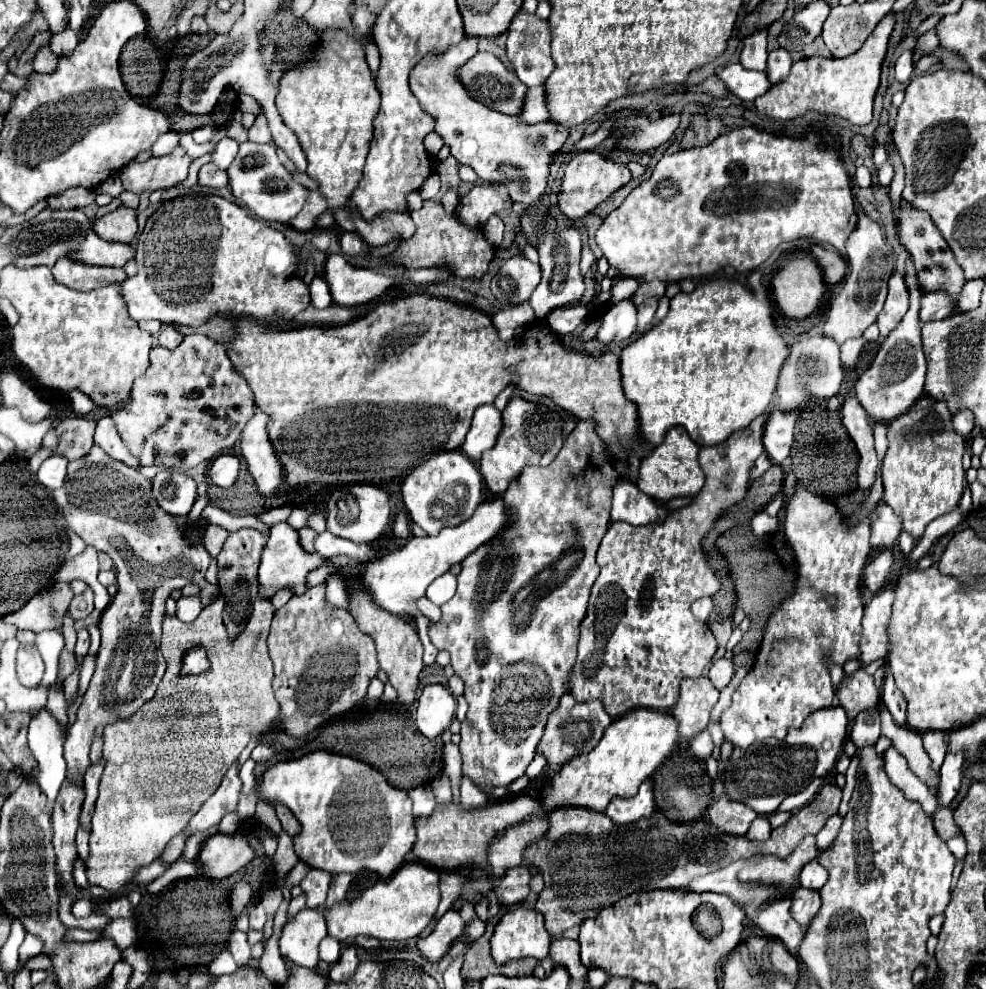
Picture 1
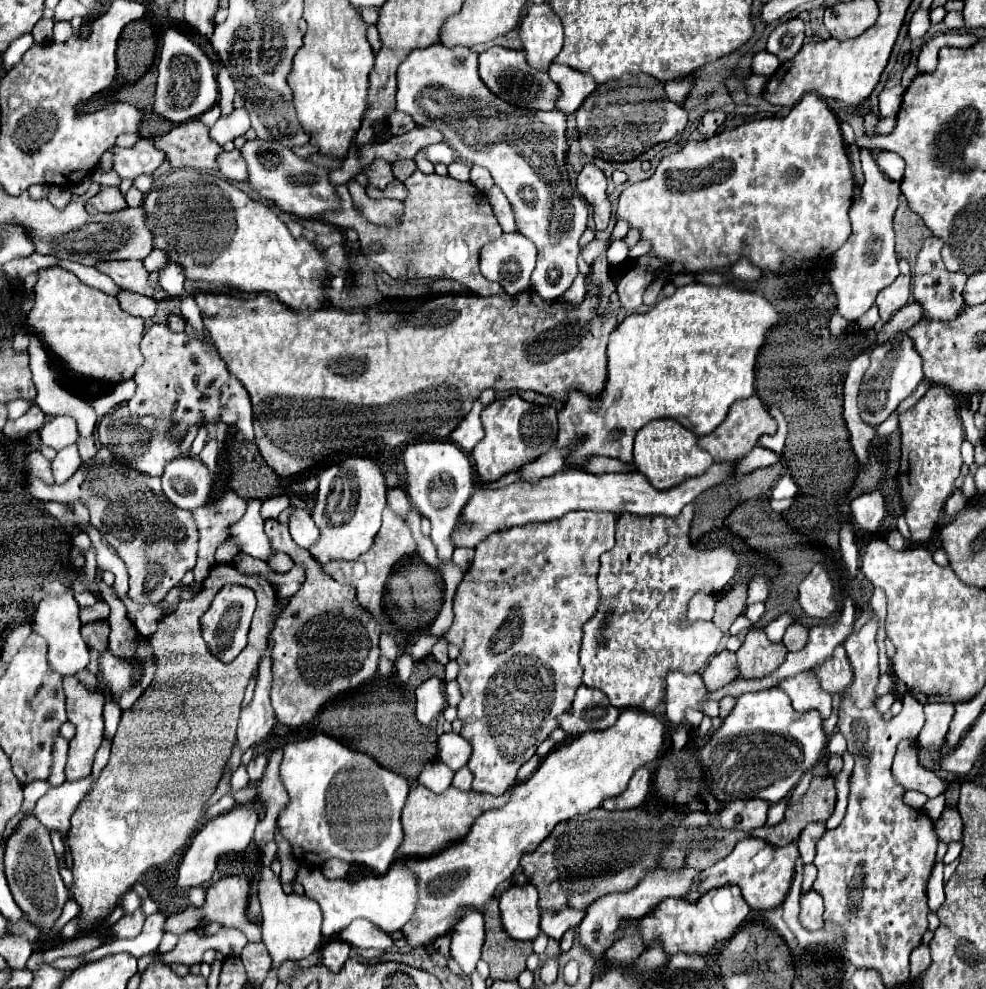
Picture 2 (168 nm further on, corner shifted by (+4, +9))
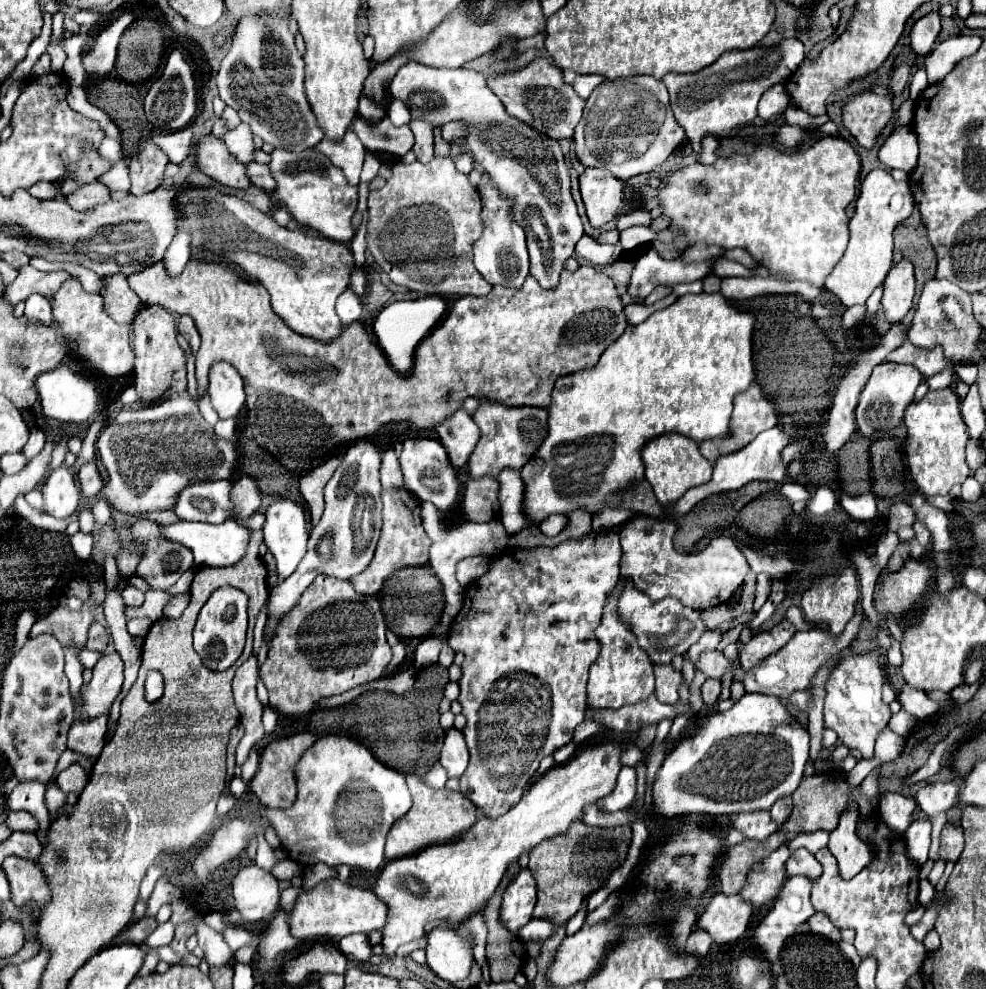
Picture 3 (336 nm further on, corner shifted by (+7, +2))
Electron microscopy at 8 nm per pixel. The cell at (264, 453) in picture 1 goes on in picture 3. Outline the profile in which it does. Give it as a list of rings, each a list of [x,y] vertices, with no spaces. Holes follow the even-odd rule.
[[[213,363],[209,371],[209,395],[219,419],[237,417],[245,405],[241,375],[229,363]]]

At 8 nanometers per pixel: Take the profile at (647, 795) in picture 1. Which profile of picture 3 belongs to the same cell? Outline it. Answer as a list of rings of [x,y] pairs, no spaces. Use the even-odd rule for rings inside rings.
[[[623,767],[617,779],[617,787],[611,795],[599,799],[597,807],[605,813],[613,813],[619,809],[627,809],[631,807],[631,803],[635,801],[635,787],[637,787],[637,773],[633,767]]]

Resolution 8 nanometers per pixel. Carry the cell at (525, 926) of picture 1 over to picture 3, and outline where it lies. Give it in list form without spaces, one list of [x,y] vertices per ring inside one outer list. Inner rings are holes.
[[[523,869],[517,879],[505,889],[501,903],[501,923],[511,933],[517,933],[533,915],[537,901],[535,879],[529,869]]]

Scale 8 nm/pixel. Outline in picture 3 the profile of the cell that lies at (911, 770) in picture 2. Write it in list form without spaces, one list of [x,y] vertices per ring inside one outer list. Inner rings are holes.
[[[953,781],[929,783],[917,791],[915,801],[925,815],[933,817],[933,815],[939,815],[939,813],[945,813],[947,809],[951,809],[957,803],[957,795],[959,795],[959,787]]]

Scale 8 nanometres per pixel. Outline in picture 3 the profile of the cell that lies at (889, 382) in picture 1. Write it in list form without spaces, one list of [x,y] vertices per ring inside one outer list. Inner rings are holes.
[[[891,361],[879,363],[873,369],[867,385],[863,387],[863,391],[859,395],[859,405],[857,405],[857,413],[855,413],[859,431],[869,437],[875,431],[889,431],[889,429],[897,427],[907,405],[913,401],[915,389],[919,387],[921,381],[923,381],[923,375],[919,375],[919,371],[911,365],[891,363]]]

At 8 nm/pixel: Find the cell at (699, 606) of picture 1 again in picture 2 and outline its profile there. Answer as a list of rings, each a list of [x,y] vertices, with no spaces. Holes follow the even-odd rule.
[[[696,594],[690,604],[688,604],[688,612],[686,612],[686,622],[688,624],[694,624],[694,622],[700,622],[700,620],[712,620],[714,616],[714,604],[716,604],[716,598],[710,596],[710,594]]]

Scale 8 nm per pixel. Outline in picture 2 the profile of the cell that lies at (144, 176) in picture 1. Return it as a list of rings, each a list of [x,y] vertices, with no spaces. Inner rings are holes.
[[[190,120],[160,136],[156,144],[166,152],[166,158],[174,170],[218,170],[216,158],[218,152],[222,152],[222,146],[216,144],[208,132],[210,128],[206,124],[200,120]]]

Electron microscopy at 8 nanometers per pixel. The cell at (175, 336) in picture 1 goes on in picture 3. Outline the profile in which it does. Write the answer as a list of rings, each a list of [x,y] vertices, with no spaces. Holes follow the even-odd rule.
[[[183,315],[181,317],[181,321],[179,321],[179,325],[177,325],[177,331],[189,341],[189,345],[191,345],[191,349],[193,351],[197,351],[199,349],[199,333],[197,333],[197,327],[195,327],[195,323],[193,323],[193,319],[189,317],[189,315]]]

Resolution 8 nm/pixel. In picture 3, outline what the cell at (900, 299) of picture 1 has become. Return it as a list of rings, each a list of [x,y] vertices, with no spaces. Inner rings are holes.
[[[901,259],[891,267],[883,283],[883,299],[881,299],[883,317],[889,323],[901,321],[913,307],[913,295],[915,295],[913,265],[907,259]]]

